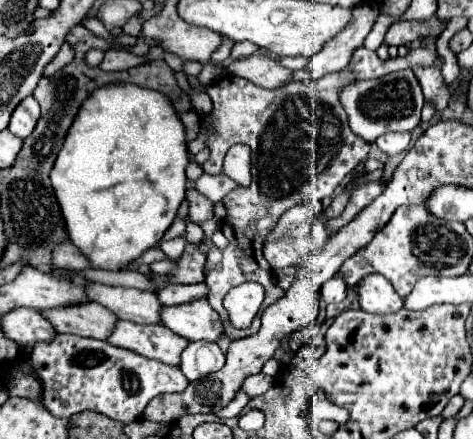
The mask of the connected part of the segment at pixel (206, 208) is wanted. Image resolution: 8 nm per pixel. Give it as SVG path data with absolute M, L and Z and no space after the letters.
M193 186L187 188L187 202L189 202L189 218L199 224L213 216L213 202L197 192Z

